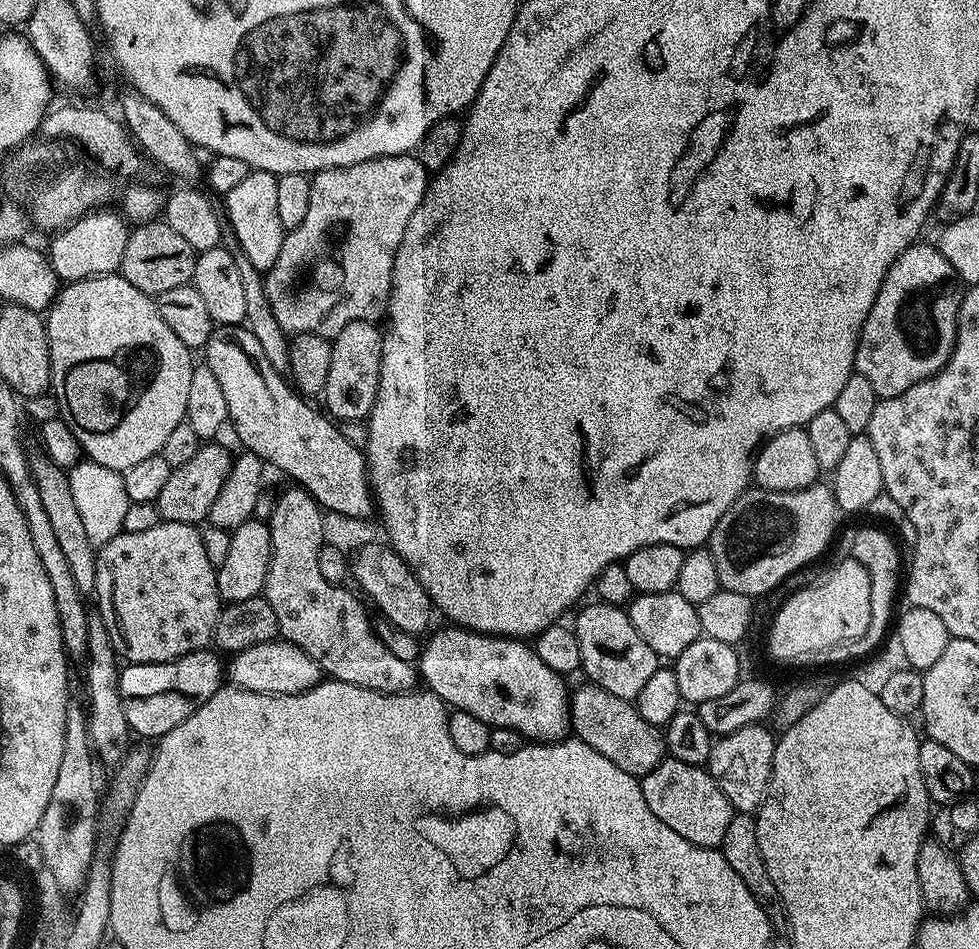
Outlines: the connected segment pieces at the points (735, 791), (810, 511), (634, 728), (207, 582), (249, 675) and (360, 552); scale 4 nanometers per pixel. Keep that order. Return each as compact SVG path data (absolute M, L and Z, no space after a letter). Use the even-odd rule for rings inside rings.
M763 723L751 724L742 730L731 732L728 736L719 737L713 743L712 753L706 765L707 772L716 779L722 794L726 794L733 809L740 814L755 813L764 800L765 794L768 793L777 737L764 727Z
M817 482L809 488L799 488L793 492L775 492L765 488L749 487L747 492L722 514L722 518L714 526L710 551L714 558L714 566L718 566L718 578L721 588L734 594L746 594L758 598L784 583L787 576L795 574L799 568L807 568L833 543L838 532L836 526L838 509L831 487L827 483Z
M583 683L570 692L570 728L575 739L598 750L602 758L610 758L610 762L614 762L618 770L626 770L626 774L637 778L650 774L650 770L666 759L661 729L646 722L633 701L618 698L618 694L610 694L610 690L602 690L597 684Z
M165 520L138 534L119 532L96 554L96 594L98 614L104 620L117 657L130 664L157 664L207 649L220 617L222 601L218 594L216 569L206 558L202 531L195 524Z
M277 638L270 642L258 642L258 646L250 646L250 650L231 653L226 664L226 680L233 688L241 688L254 694L270 694L285 696L310 690L321 683L322 673L318 662L306 654L298 646L288 640Z
M373 542L356 550L350 560L350 572L360 583L359 591L369 596L380 607L379 615L394 626L413 634L427 633L432 620L434 605L428 591L418 582L410 566L400 557L395 548L387 543ZM385 544L385 545L384 545ZM364 592L365 593L364 593ZM428 628L428 629L427 629Z

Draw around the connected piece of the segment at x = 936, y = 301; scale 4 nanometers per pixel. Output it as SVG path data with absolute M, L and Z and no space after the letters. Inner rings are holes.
M935 243L912 244L890 266L878 290L878 298L874 298L874 306L870 306L870 314L862 326L862 334L856 347L855 371L870 381L878 398L894 398L910 390L910 386L935 376L944 369L956 344L956 319L960 313L961 299L962 281L956 277L954 266L946 262Z

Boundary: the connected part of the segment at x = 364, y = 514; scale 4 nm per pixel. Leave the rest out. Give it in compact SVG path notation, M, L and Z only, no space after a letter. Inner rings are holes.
M247 326L217 327L208 339L208 347L203 349L202 356L222 386L231 427L236 427L236 436L244 443L243 447L247 451L254 453L265 465L272 467L273 464L278 471L285 472L292 479L289 481L306 489L325 513L350 520L368 520L371 517L372 510L374 512L374 488L370 483L365 453L361 449L359 452L319 407L311 408L307 404L309 401L297 395L285 377L274 372L261 343Z

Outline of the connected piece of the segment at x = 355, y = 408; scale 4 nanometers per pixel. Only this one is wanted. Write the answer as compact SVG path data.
M359 320L346 326L339 336L332 340L330 374L326 376L322 401L324 400L323 407L327 415L337 421L360 420L364 422L372 413L372 407L380 389L382 346L384 345L381 329L376 328L379 327L371 320Z

